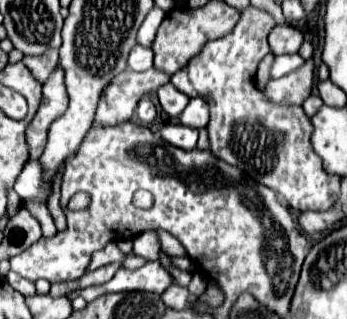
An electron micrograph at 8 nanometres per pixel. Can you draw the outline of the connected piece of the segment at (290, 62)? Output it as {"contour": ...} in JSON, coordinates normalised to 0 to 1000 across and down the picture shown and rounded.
{"contour":[[[818,169],[818,176],[795,176],[790,207],[784,207],[784,245],[813,245],[830,226],[865,213],[876,201],[876,188],[865,182],[865,169]]]}

